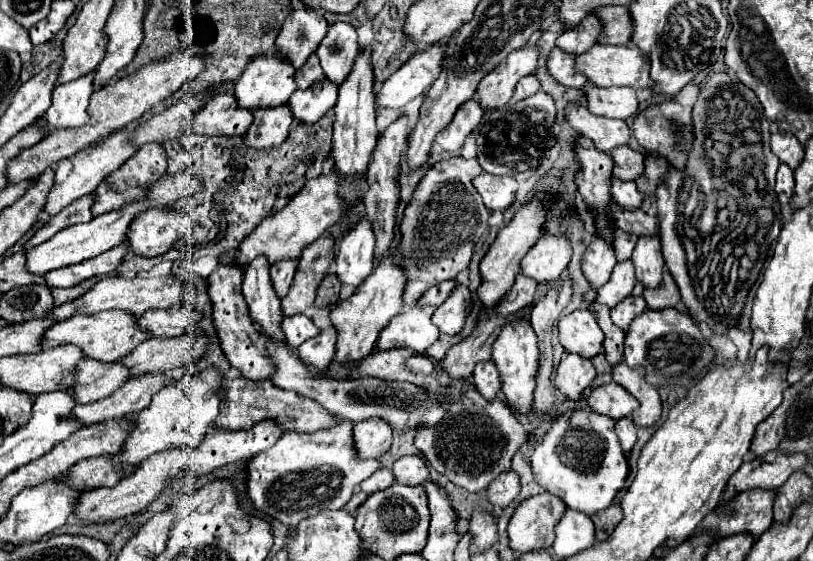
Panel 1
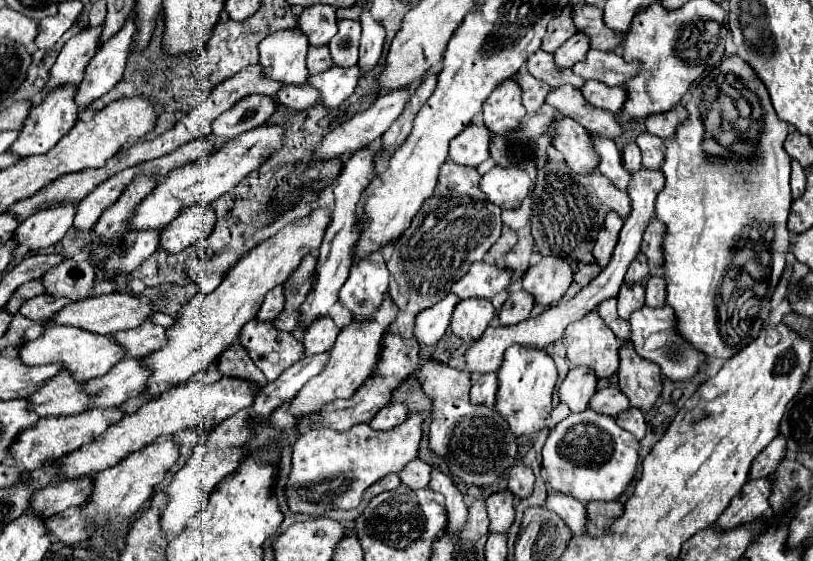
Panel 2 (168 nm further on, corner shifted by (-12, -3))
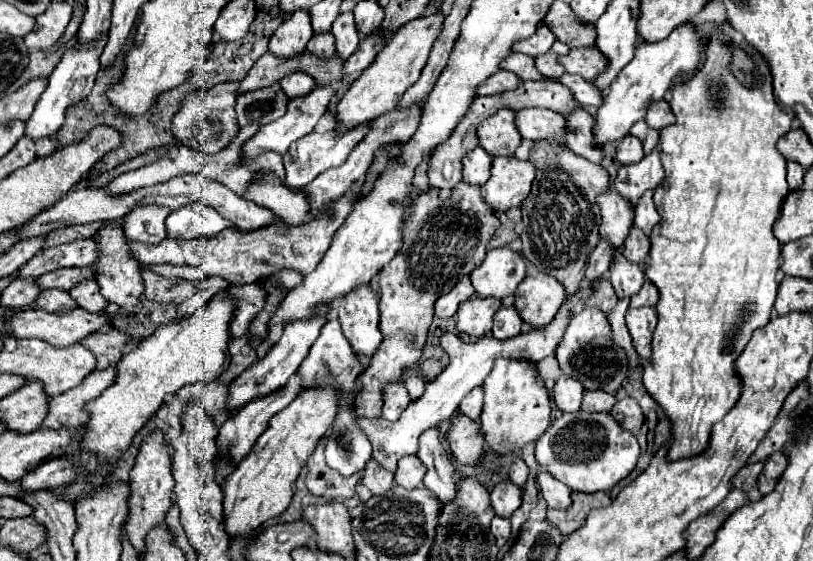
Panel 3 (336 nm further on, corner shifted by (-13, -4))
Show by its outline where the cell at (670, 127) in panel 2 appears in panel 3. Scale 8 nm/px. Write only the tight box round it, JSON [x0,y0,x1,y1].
[646,100,674,130]

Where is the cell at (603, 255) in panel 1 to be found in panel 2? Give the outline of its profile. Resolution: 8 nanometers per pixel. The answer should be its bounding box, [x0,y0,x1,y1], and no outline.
[593,213,623,269]

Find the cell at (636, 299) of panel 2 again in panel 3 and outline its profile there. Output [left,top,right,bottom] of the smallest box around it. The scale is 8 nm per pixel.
[608,252,644,298]

